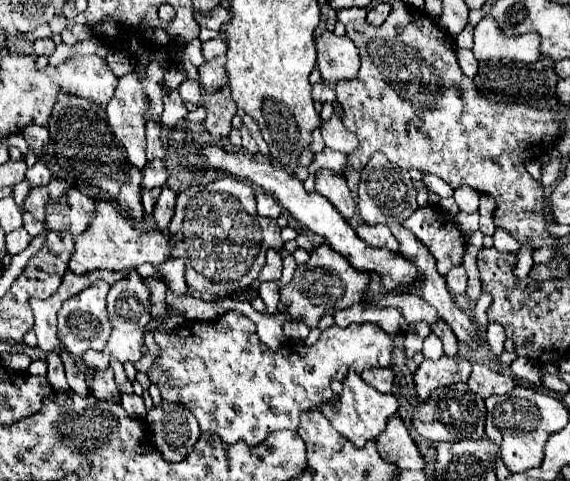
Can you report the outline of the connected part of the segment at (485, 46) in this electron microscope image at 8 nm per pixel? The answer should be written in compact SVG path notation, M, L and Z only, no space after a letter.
M494 16L482 18L474 26L474 56L478 60L512 58L522 62L538 62L541 37L535 33L506 34Z

